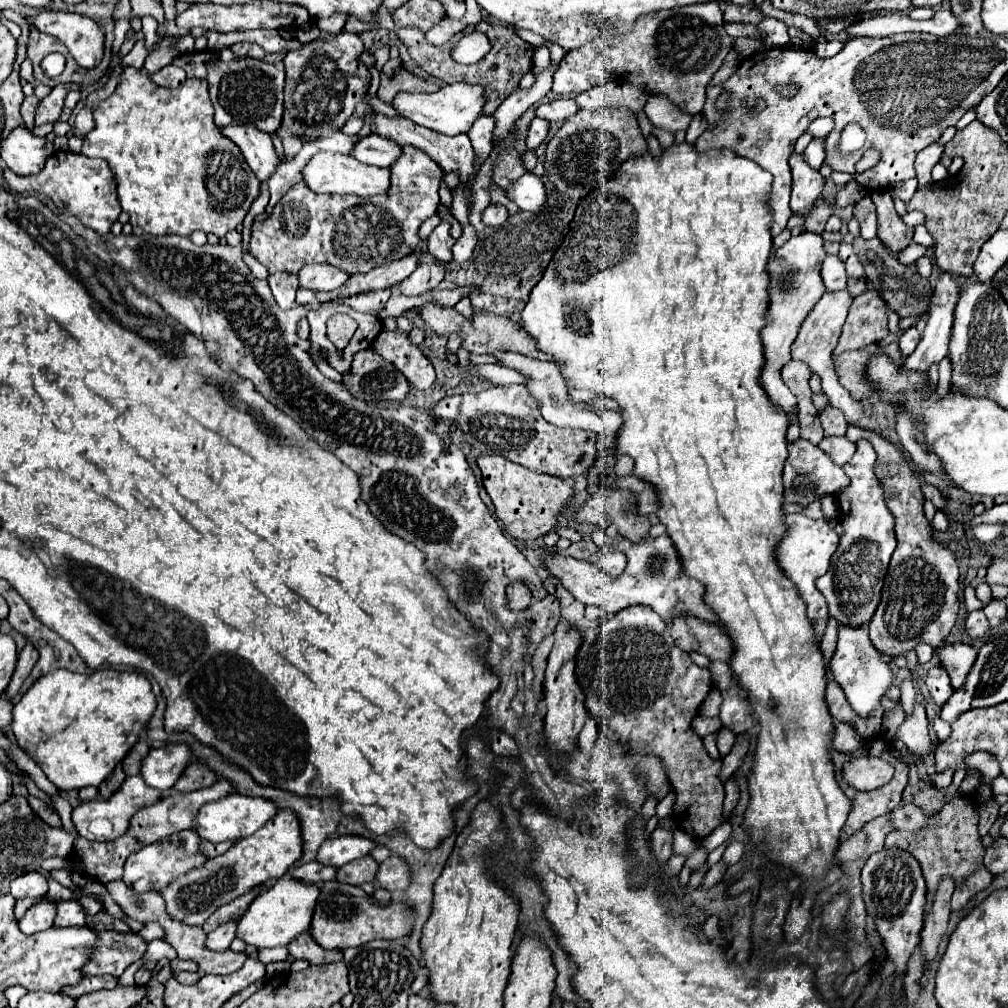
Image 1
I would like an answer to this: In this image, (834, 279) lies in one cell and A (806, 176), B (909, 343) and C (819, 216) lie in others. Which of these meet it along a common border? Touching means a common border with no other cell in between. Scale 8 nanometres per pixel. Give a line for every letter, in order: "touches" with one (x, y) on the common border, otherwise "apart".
A: apart
B: apart
C: apart

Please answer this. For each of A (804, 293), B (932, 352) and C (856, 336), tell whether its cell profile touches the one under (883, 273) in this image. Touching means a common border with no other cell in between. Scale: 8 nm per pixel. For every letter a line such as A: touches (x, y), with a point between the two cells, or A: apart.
A: apart
B: touches (930, 300)
C: touches (878, 293)

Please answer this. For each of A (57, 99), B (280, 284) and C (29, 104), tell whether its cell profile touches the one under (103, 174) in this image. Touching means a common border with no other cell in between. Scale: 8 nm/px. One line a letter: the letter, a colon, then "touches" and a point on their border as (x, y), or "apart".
A: apart
B: apart
C: apart

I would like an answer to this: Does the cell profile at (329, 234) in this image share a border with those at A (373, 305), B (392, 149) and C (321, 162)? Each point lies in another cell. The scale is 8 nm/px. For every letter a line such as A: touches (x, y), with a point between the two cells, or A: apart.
A: apart
B: touches (398, 158)
C: touches (350, 194)

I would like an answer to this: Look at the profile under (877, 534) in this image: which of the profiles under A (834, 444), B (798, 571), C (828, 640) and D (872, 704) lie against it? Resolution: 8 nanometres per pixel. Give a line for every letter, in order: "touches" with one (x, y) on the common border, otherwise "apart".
A: touches (852, 456)
B: touches (823, 575)
C: touches (834, 619)
D: touches (852, 625)

